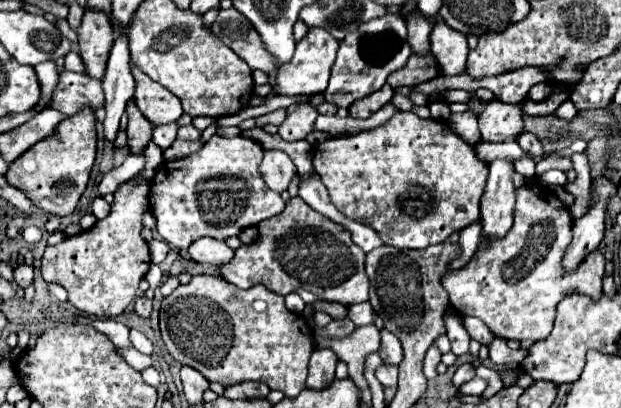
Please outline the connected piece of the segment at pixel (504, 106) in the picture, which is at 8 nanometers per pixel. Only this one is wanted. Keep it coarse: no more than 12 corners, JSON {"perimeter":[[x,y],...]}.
{"perimeter":[[490,100],[478,114],[484,142],[524,130],[522,104]]}

